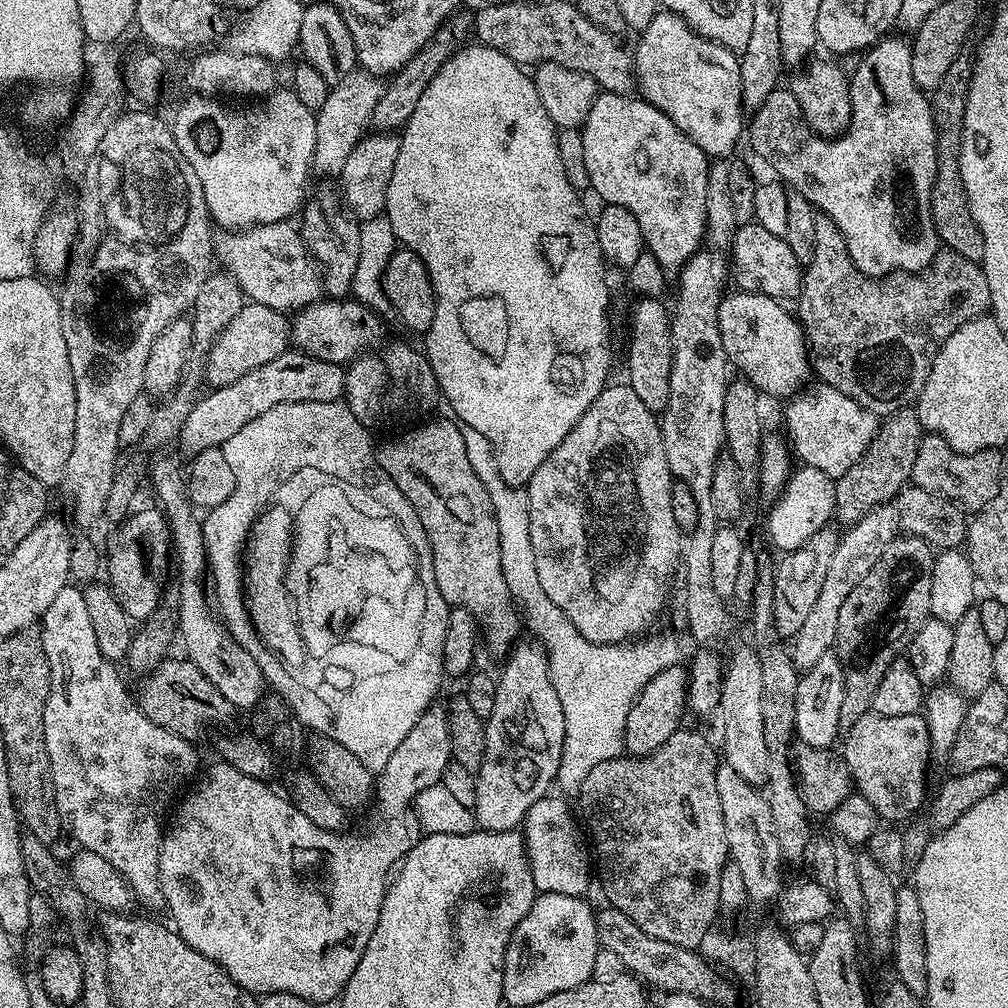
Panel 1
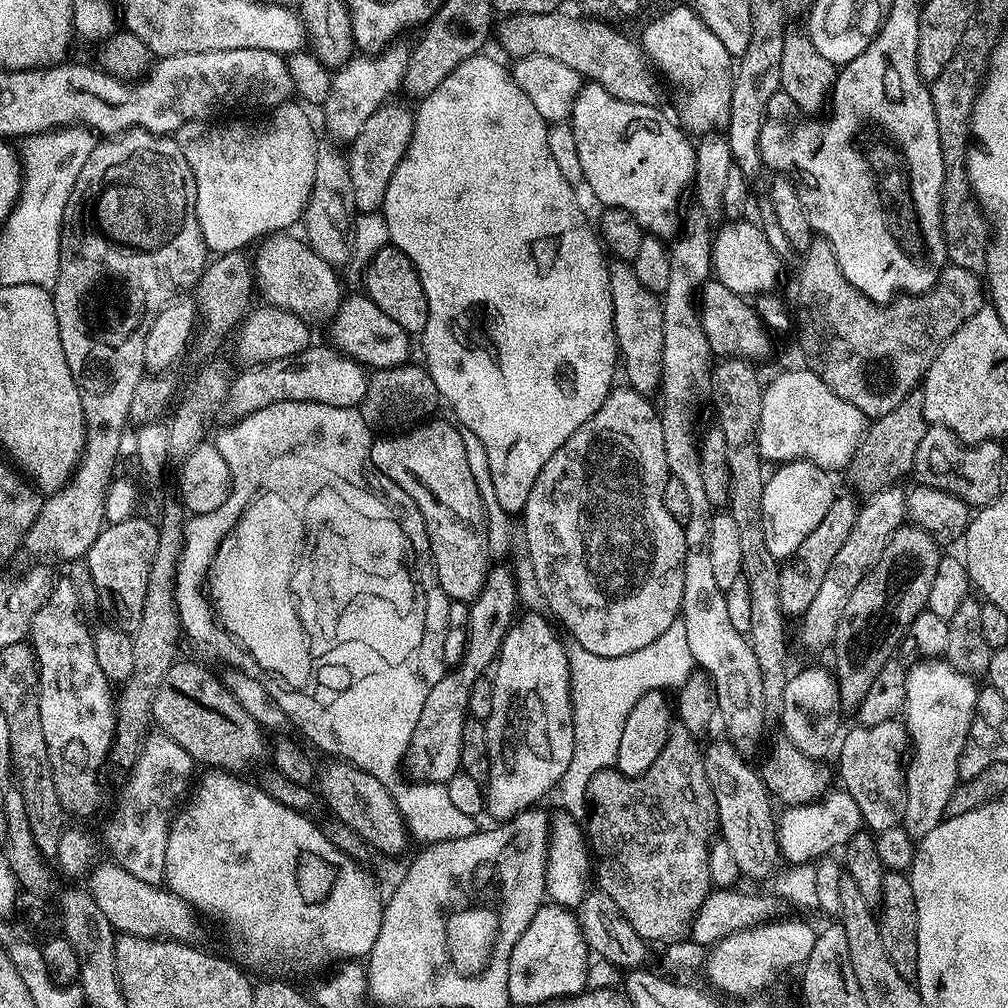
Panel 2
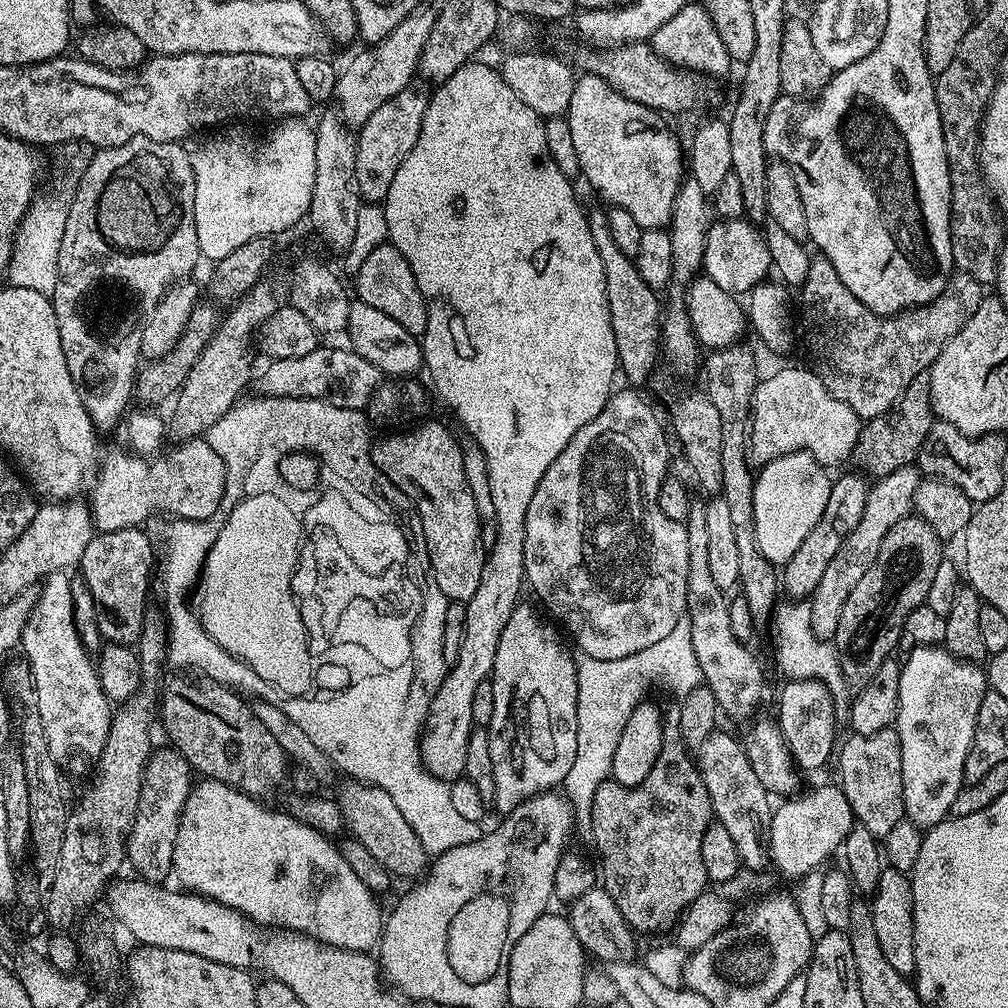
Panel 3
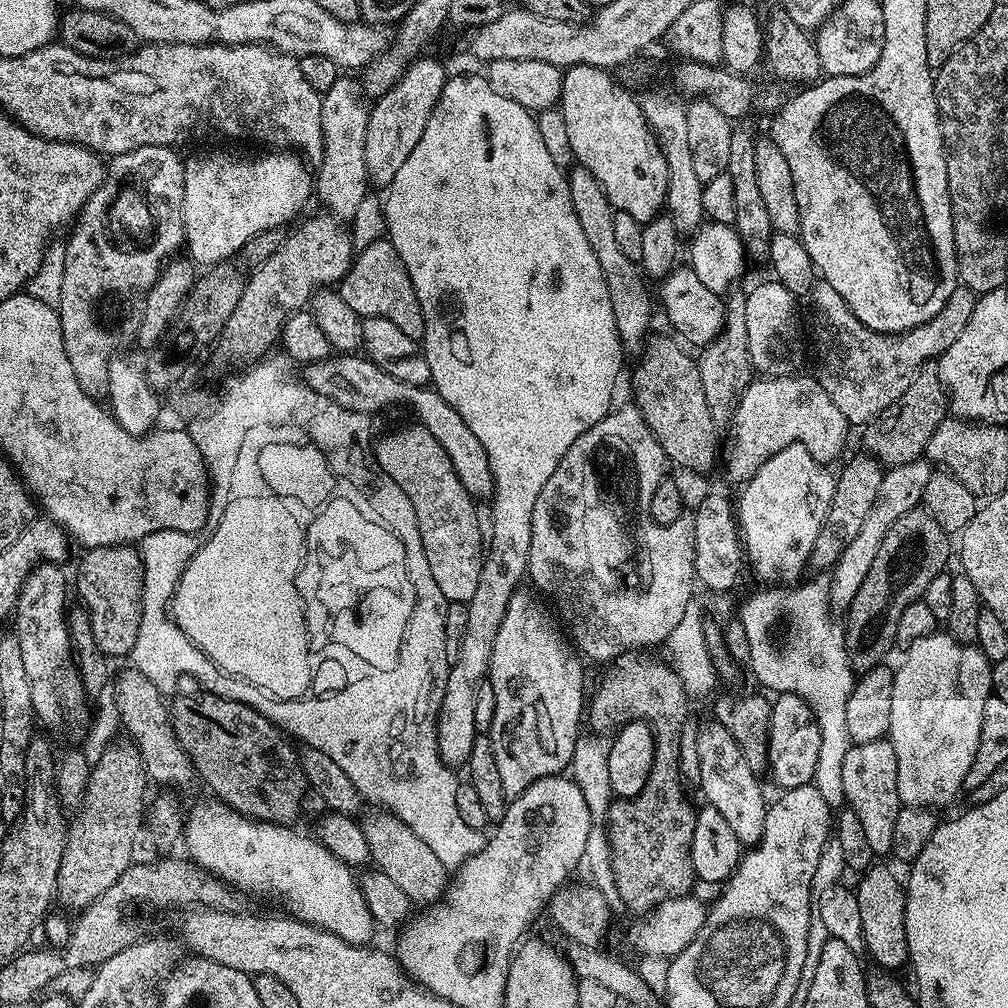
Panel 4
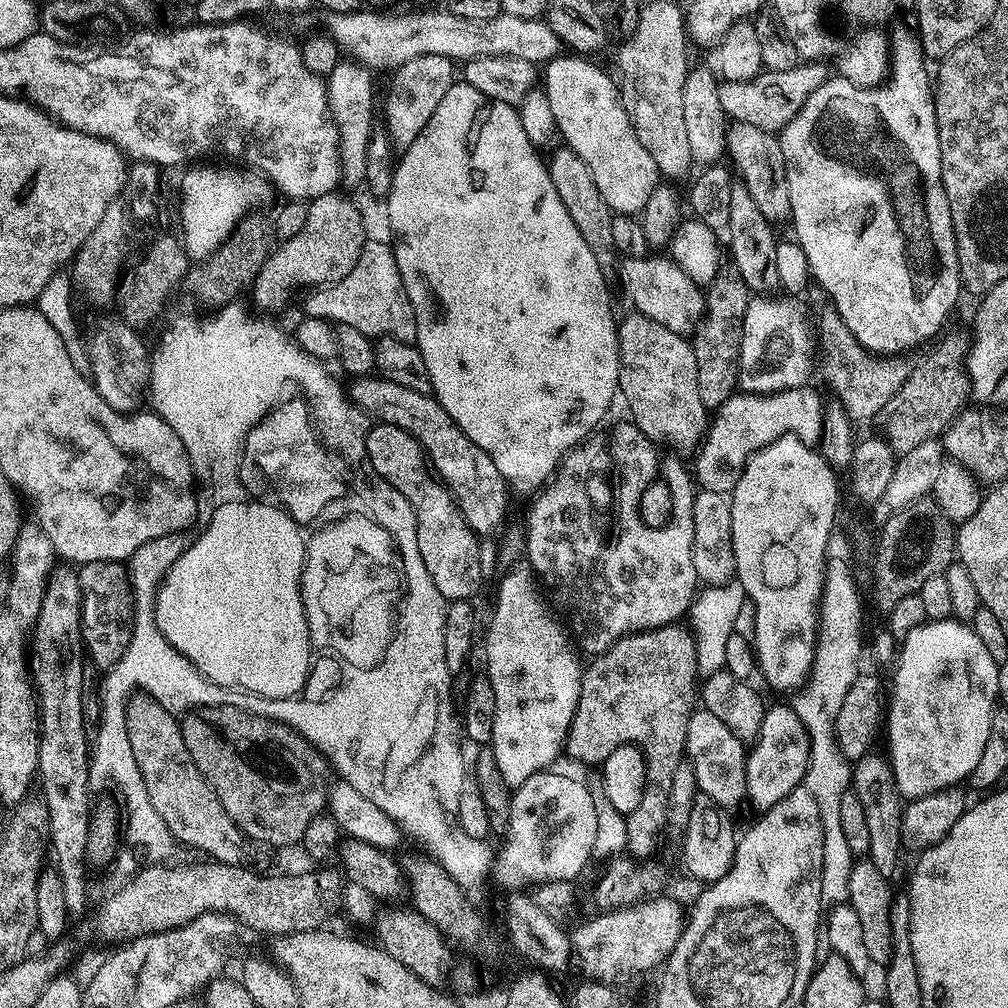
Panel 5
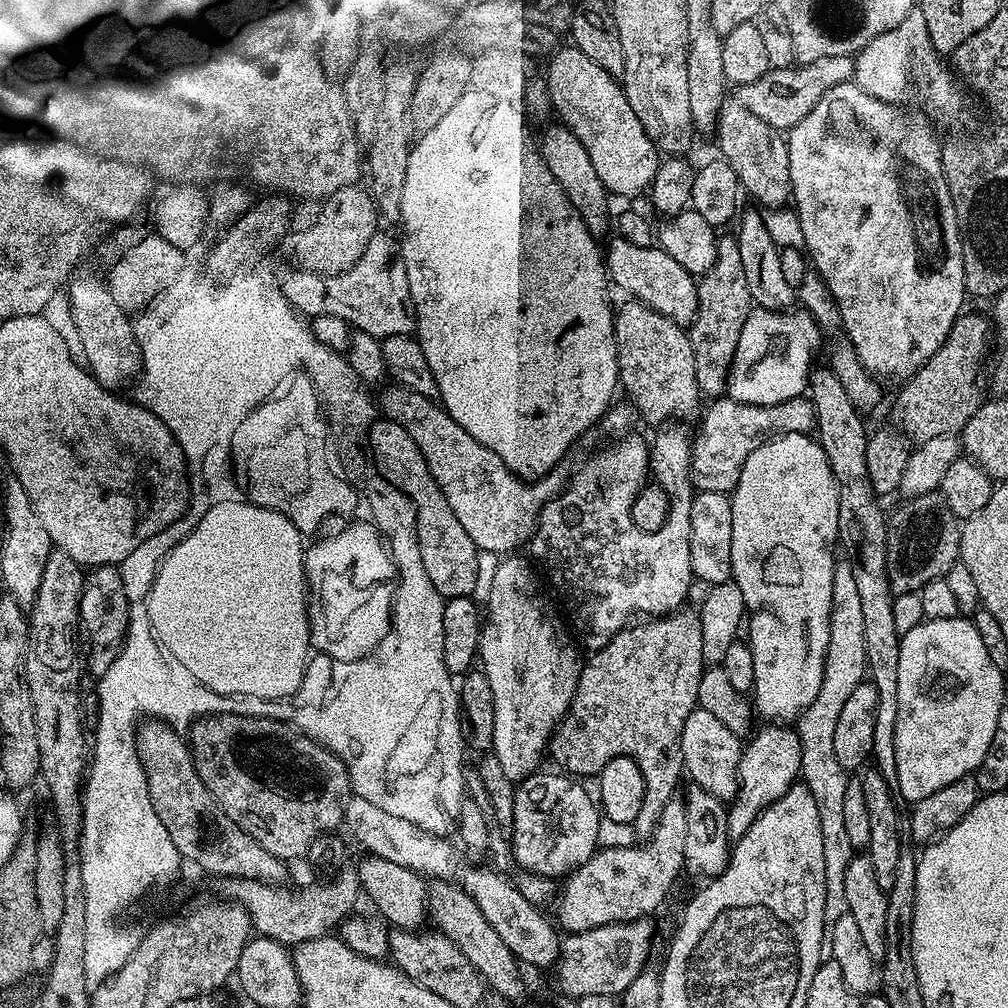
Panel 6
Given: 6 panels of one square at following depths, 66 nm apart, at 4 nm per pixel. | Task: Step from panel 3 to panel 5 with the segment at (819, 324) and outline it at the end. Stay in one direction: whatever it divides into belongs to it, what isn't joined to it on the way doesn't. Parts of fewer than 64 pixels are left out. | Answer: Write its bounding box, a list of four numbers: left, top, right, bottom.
[818,306,909,422]

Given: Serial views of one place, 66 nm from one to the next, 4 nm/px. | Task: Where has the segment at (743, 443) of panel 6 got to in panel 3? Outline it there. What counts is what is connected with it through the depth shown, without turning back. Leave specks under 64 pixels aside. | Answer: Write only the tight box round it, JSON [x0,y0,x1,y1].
[750,368,862,466]

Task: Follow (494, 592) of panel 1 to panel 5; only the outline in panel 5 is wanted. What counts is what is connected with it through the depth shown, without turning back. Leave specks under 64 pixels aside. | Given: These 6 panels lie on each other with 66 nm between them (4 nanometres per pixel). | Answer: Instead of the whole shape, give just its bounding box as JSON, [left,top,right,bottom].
[366,422,484,600]

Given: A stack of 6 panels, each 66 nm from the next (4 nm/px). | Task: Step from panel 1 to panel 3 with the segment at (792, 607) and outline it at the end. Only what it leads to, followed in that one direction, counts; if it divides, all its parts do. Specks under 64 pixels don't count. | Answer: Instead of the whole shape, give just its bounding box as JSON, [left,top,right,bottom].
[782,470,870,602]

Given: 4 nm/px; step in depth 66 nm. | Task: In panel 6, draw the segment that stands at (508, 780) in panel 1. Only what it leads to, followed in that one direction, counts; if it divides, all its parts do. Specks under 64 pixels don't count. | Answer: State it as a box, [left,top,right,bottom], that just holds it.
[478,554,582,782]

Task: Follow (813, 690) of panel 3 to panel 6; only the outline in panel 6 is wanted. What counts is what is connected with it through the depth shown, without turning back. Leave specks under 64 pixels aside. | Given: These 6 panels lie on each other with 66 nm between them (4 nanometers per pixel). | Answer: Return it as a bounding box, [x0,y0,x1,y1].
[726,722,802,842]

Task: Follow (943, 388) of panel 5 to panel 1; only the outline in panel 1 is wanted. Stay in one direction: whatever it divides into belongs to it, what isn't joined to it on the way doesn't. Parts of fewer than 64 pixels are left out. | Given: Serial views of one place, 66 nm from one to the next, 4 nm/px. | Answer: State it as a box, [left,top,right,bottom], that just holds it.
[836,407,922,526]

